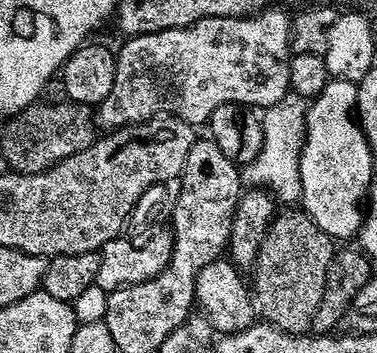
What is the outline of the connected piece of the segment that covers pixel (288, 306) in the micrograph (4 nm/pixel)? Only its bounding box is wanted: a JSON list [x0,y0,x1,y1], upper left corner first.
[252,210,336,337]

